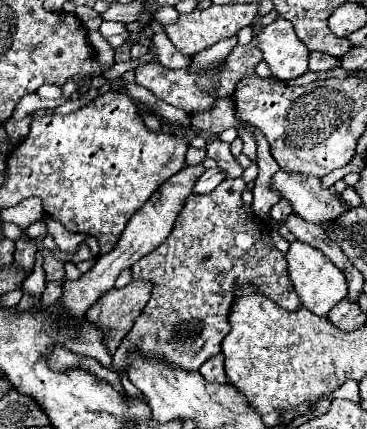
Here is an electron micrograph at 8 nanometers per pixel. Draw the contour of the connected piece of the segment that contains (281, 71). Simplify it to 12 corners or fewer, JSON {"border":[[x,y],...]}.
{"border":[[276,18],[254,40],[272,76],[308,72],[310,50]]}

